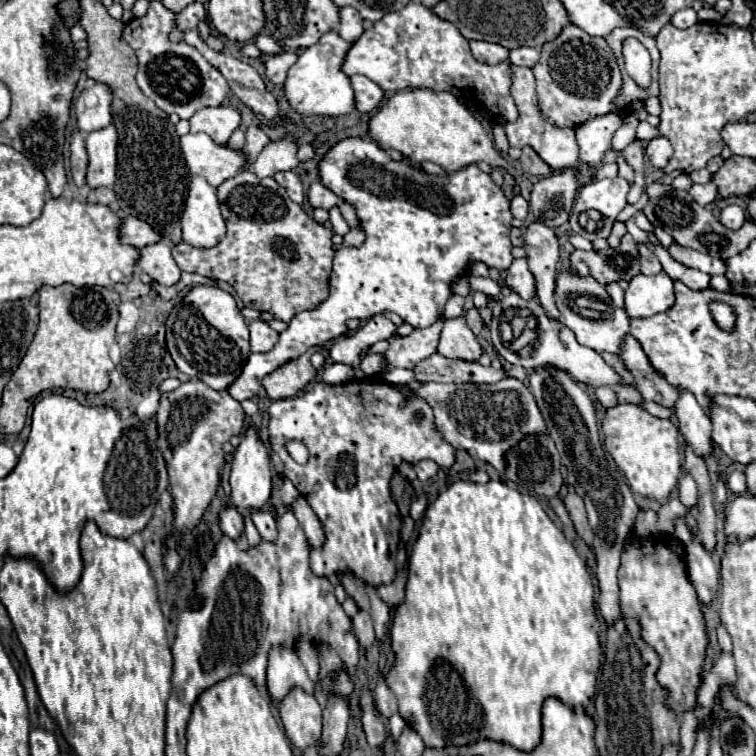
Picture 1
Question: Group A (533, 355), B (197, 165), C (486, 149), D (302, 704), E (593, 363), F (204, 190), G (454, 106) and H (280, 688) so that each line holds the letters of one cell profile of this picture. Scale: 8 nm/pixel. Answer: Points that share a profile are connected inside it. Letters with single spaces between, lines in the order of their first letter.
A E
B
C G
D
F
H

